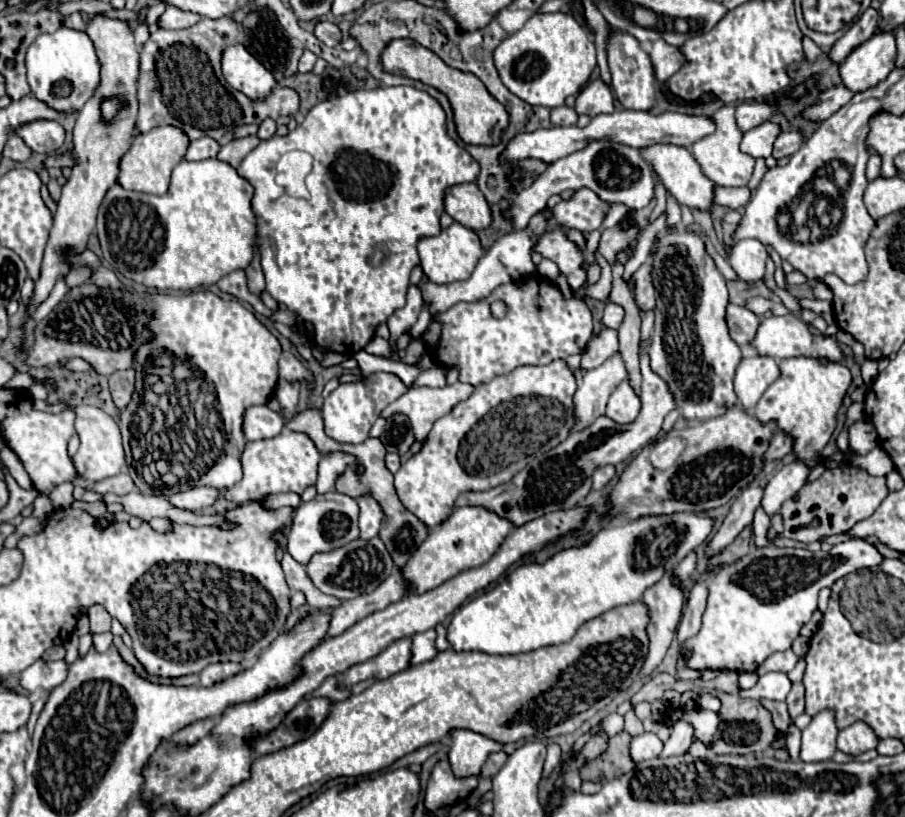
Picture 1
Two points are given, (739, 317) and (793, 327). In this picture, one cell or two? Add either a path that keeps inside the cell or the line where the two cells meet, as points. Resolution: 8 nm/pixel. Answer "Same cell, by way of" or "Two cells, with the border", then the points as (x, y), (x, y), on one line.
Two cells, with the border (751, 348), (753, 337), (756, 336), (757, 329), (760, 327), (761, 324), (761, 317)

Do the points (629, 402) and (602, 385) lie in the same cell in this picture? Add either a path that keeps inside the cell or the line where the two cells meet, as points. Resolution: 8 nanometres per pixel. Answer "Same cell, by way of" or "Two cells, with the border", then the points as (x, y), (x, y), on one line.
Two cells, with the border (605, 415), (605, 409), (607, 408), (609, 397), (612, 395), (613, 389), (616, 389), (617, 385), (621, 384), (621, 381), (627, 379)

